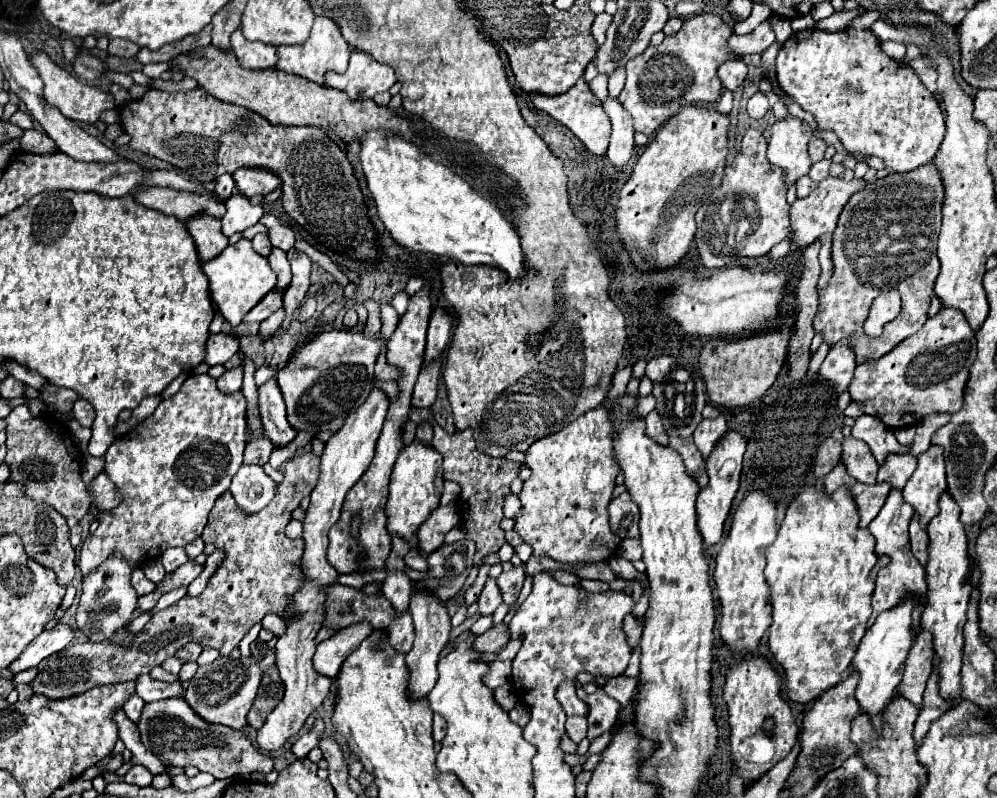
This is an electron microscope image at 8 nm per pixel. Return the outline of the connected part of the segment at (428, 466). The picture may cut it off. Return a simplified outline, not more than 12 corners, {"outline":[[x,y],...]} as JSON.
{"outline":[[418,439],[394,463],[388,531],[406,539],[438,507],[440,453]]}

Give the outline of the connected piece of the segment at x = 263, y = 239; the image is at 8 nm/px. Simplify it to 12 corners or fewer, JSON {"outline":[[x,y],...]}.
{"outline":[[266,233],[252,239],[254,251],[268,257],[272,245]]}

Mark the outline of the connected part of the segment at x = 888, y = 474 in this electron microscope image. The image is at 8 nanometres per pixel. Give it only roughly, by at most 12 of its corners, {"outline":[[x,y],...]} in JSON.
{"outline":[[888,453],[878,481],[902,489],[916,469],[914,455]]}

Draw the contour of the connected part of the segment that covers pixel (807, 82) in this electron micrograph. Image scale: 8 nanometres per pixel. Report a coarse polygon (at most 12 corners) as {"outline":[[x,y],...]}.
{"outline":[[870,29],[792,33],[776,81],[848,153],[904,173],[946,133]]}

